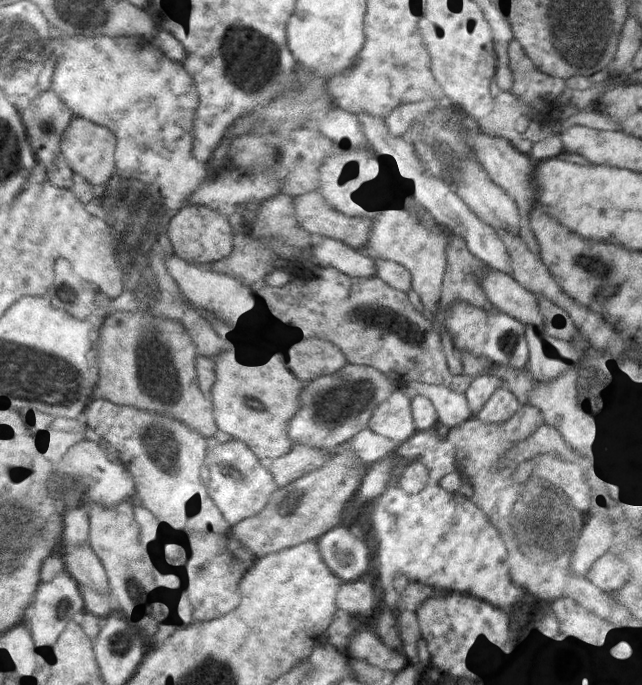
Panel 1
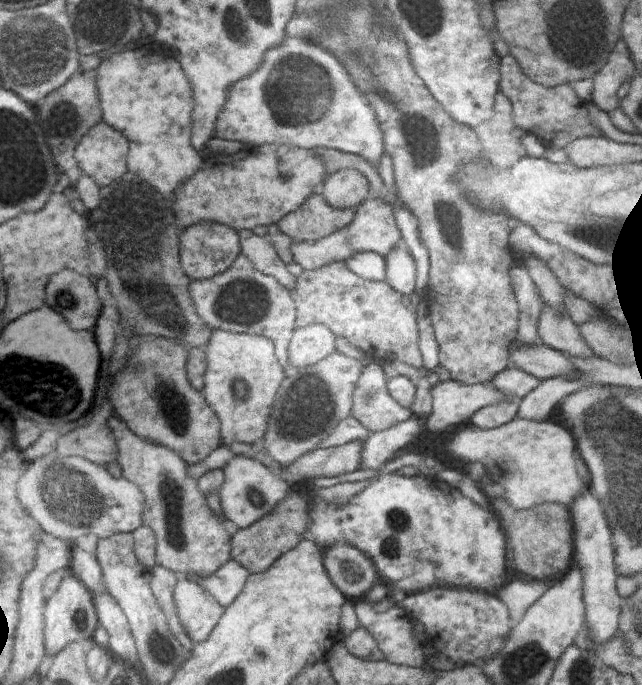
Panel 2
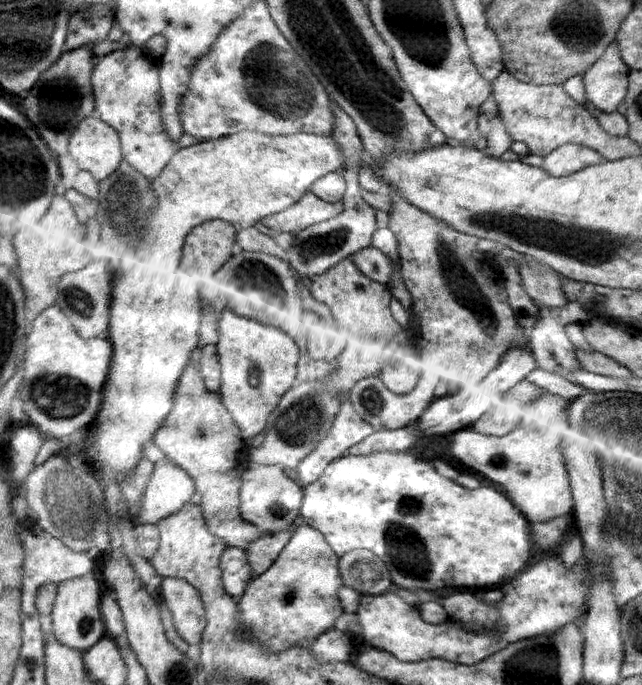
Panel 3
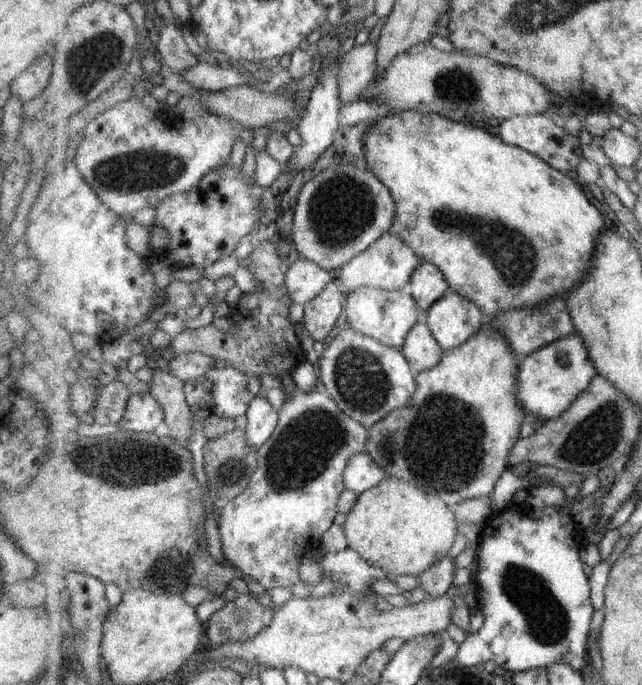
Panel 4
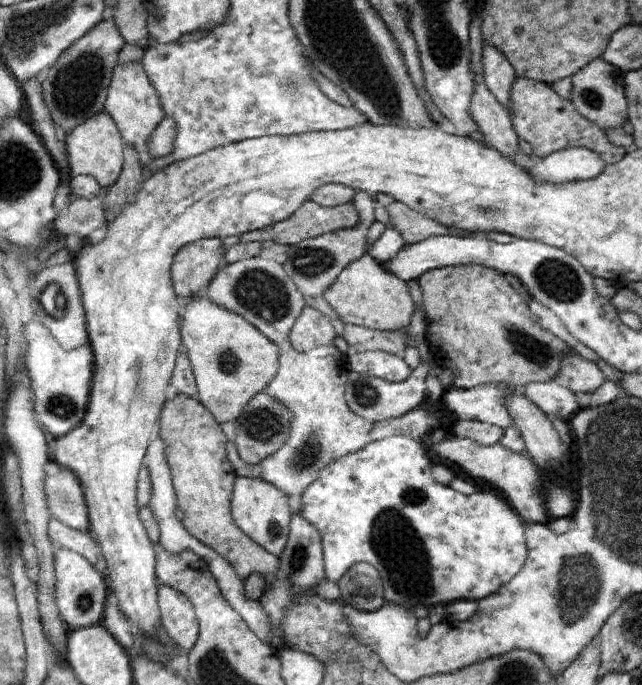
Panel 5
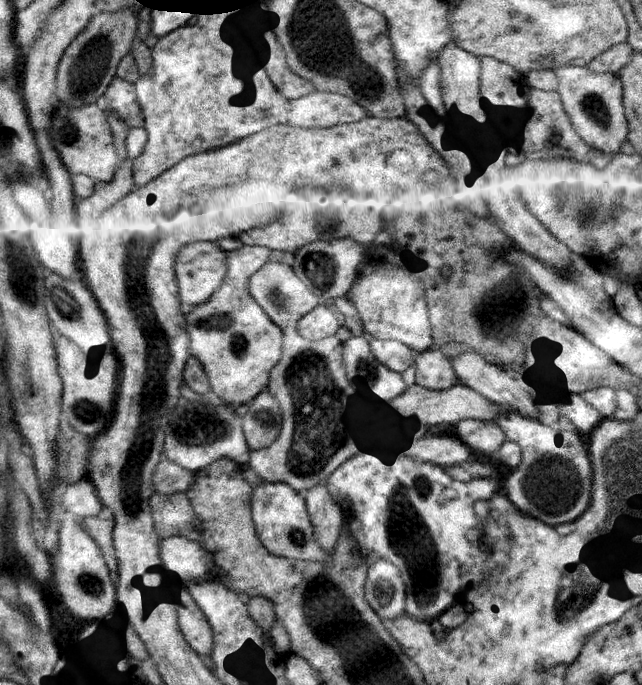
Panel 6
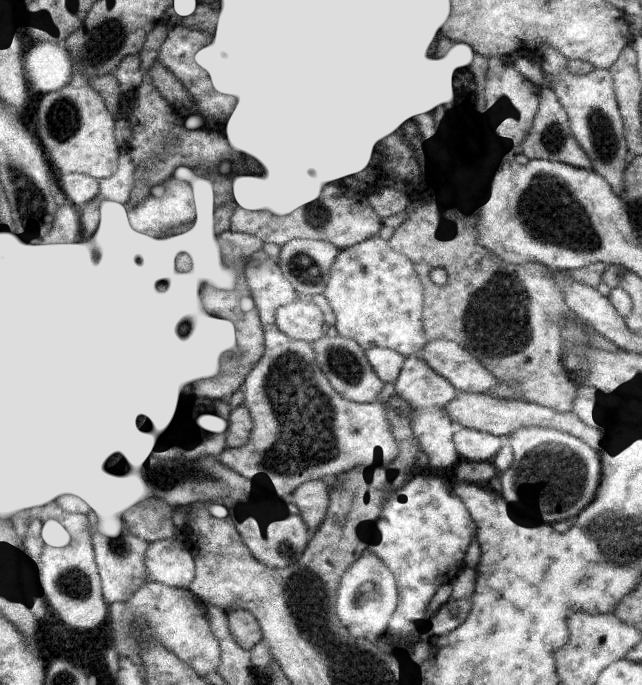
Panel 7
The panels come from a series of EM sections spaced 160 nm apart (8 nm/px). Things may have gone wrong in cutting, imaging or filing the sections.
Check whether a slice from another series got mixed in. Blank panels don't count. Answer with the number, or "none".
4

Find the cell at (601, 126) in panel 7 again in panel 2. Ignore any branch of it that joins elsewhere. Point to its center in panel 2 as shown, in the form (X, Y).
(606, 82)

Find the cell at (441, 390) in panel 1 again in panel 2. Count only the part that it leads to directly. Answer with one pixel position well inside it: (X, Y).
(454, 405)

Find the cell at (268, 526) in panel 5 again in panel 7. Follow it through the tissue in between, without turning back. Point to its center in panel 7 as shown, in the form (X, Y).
(275, 534)

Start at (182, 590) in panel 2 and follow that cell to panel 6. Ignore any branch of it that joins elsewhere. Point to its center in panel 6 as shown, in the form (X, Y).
(193, 622)

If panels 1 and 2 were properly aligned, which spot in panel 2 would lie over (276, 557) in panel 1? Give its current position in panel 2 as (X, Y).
(279, 562)

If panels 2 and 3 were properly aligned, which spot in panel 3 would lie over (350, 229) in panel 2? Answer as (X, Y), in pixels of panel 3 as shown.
(343, 224)

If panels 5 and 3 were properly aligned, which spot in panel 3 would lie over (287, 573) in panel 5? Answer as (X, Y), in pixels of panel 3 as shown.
(294, 564)

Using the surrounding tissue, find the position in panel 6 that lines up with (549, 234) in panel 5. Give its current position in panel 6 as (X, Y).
(559, 231)

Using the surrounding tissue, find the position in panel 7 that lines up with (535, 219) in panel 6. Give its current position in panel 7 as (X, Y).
(525, 222)

